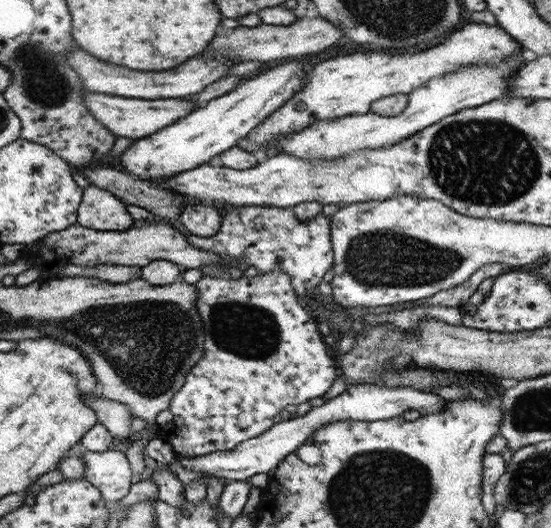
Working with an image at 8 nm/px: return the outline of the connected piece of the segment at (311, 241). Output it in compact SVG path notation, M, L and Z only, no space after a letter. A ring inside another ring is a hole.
M246 206L227 209L219 230L213 236L189 234L187 239L201 250L228 254L242 270L255 266L260 272L284 272L290 278L295 294L304 300L318 292L317 286L334 263L329 220L320 213L313 220L301 222L291 208Z

